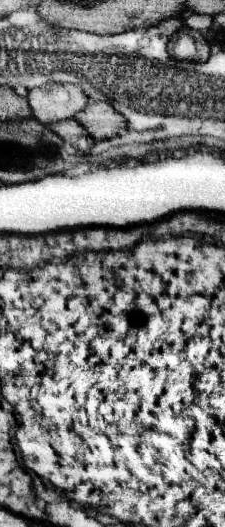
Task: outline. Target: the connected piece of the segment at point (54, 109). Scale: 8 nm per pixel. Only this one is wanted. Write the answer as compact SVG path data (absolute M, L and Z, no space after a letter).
M62 85L66 89L66 95L58 93L52 95L48 87L40 87L40 89L32 89L28 95L28 103L32 107L32 115L44 123L48 117L50 121L64 121L64 119L72 119L78 111L82 111L88 103L86 93L78 87L78 85Z

